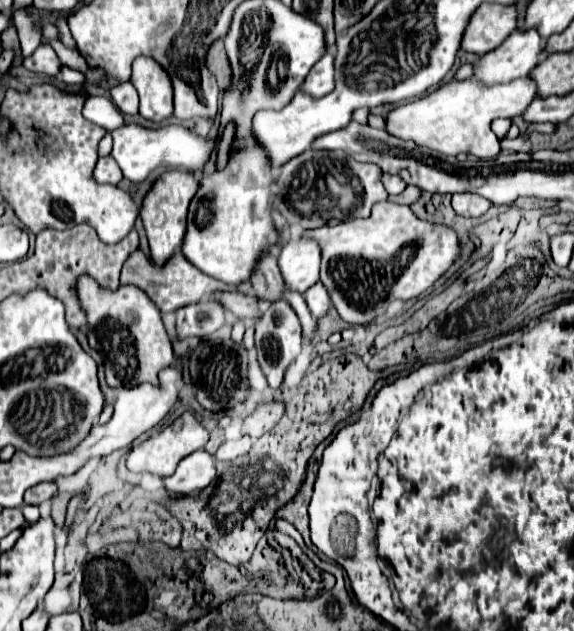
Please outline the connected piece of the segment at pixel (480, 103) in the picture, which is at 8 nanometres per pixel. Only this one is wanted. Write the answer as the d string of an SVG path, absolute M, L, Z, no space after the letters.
M530 76L494 86L486 86L472 78L454 80L450 84L442 84L438 90L426 94L420 100L394 108L386 116L386 124L390 134L402 140L414 140L418 146L426 146L450 156L466 152L482 160L484 158L492 160L500 152L500 142L490 130L492 120L522 116L530 102L534 100L534 96L538 96L538 88Z

